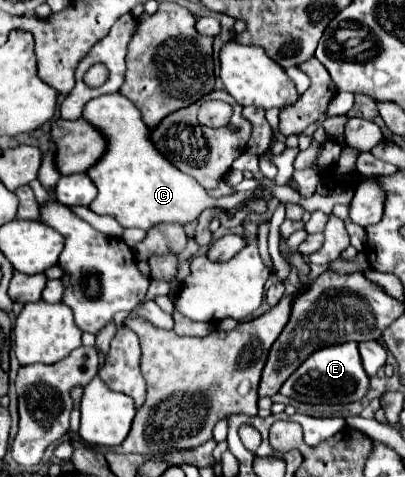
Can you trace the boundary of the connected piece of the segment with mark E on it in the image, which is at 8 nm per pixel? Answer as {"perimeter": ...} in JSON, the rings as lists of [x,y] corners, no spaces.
{"perimeter":[[[354,341],[328,345],[314,351],[282,385],[280,393],[304,403],[352,403],[368,393],[368,375],[364,373],[358,345]]]}

